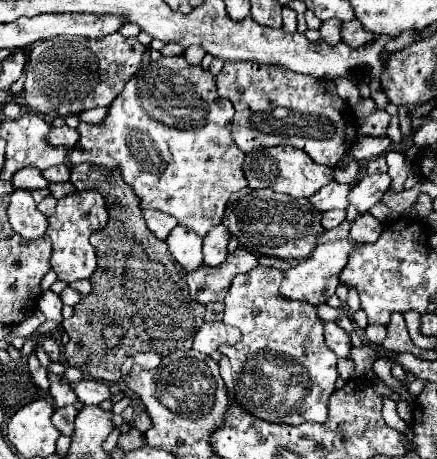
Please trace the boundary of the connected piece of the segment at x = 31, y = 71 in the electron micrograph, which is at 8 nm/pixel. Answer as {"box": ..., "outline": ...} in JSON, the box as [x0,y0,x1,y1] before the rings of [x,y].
{"box":[24,32,144,120],"outline":[[[118,32],[102,36],[100,40],[60,36],[36,42],[26,64],[24,102],[32,112],[50,116],[48,120],[58,116],[66,118],[98,106],[110,106],[128,82],[128,76],[140,68],[142,52],[144,46],[136,38],[124,38]]]}

